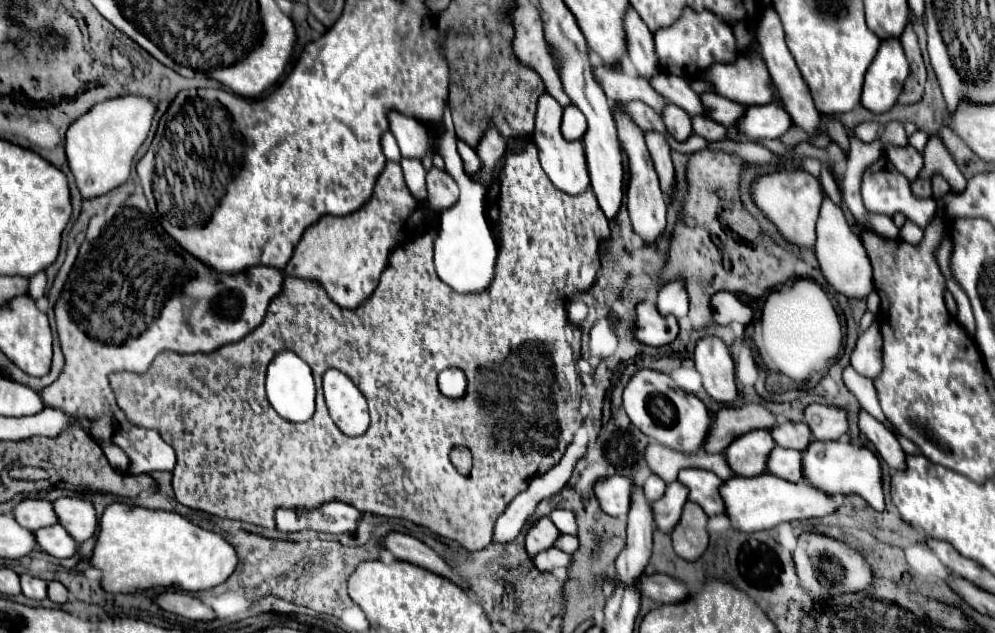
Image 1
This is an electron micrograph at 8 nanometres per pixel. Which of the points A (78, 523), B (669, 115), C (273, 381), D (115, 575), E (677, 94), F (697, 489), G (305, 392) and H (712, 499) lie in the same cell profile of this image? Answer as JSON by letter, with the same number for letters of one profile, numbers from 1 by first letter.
{"A":1,"B":2,"C":3,"D":4,"E":5,"F":6,"G":3,"H":6}

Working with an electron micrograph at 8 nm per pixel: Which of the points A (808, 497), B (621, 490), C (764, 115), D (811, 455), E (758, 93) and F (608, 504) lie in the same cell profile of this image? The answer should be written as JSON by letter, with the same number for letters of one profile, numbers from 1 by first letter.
{"A":1,"B":2,"C":3,"D":4,"E":5,"F":2}

